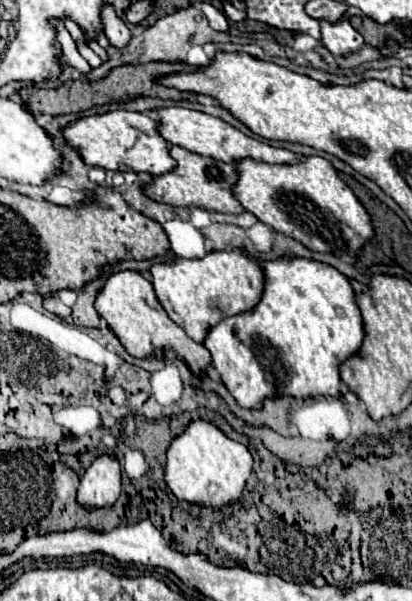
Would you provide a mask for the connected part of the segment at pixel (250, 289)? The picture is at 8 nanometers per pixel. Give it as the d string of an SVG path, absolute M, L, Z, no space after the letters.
M210 252L202 260L176 258L174 262L152 266L150 276L168 316L198 344L204 344L210 328L220 320L254 310L264 292L262 268L242 252Z

